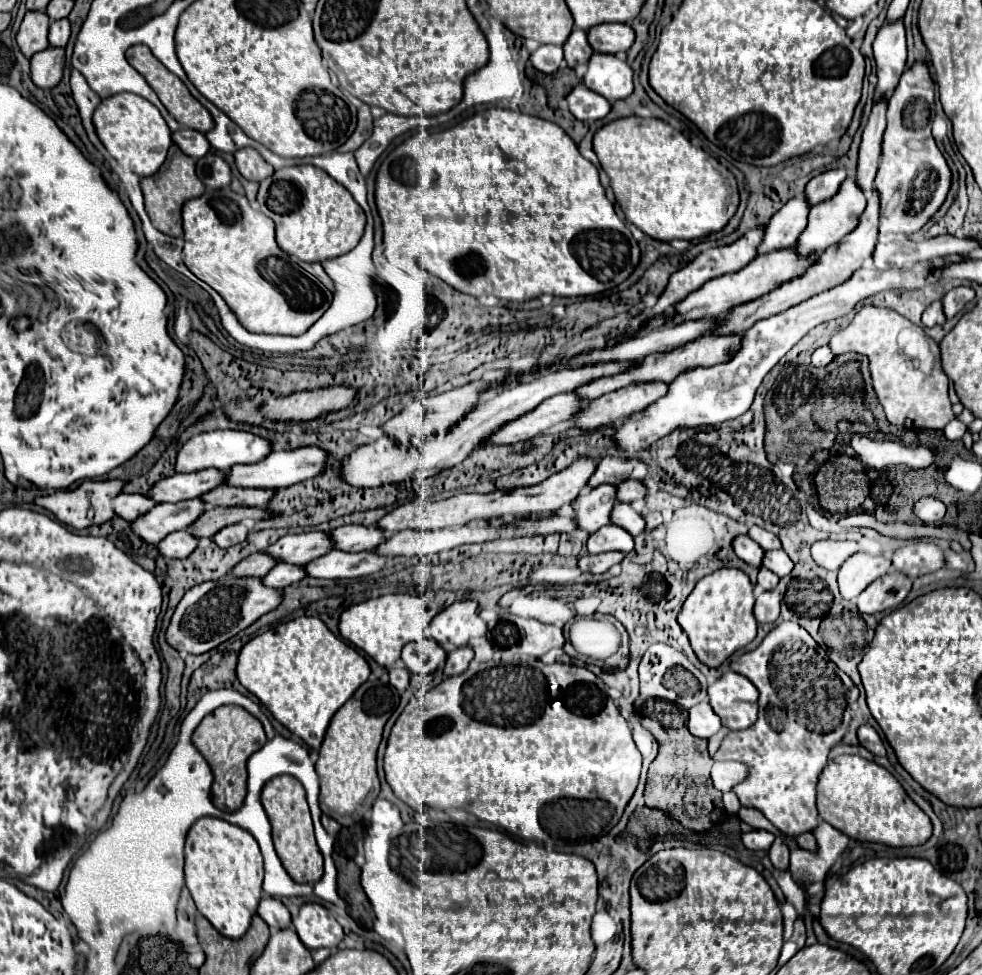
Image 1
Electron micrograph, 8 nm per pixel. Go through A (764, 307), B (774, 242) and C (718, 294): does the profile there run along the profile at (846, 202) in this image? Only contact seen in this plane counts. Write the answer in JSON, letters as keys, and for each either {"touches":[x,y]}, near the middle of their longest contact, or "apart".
{"A":{"touches":[851,231]},"B":{"touches":[805,225]},"C":{"touches":[806,252]}}

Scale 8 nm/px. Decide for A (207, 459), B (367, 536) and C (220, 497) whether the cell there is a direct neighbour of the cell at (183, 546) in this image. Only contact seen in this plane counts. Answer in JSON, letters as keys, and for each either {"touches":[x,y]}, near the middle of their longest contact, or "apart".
{"A":"apart","B":"apart","C":"apart"}

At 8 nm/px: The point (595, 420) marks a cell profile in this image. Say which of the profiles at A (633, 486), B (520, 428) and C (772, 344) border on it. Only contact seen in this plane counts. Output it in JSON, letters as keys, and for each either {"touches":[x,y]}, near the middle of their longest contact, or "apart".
{"A":"apart","B":{"touches":[580,410]},"C":{"touches":[657,399]}}

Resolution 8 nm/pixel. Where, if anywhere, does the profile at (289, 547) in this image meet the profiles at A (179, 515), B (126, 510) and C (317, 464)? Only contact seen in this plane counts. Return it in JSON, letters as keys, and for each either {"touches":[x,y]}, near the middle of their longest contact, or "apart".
{"A":"apart","B":"apart","C":"apart"}

